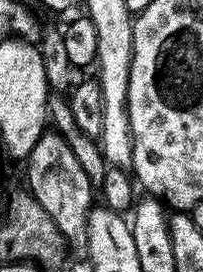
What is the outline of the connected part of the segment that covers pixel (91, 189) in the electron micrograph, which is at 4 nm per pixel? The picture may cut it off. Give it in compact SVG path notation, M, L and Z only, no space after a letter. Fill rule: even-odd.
M47 131L36 139L29 157L25 158L28 192L52 215L52 223L71 246L81 246L86 239L86 228L91 209L96 205L96 189L80 167L79 160L61 134ZM30 184L30 185L29 185Z

